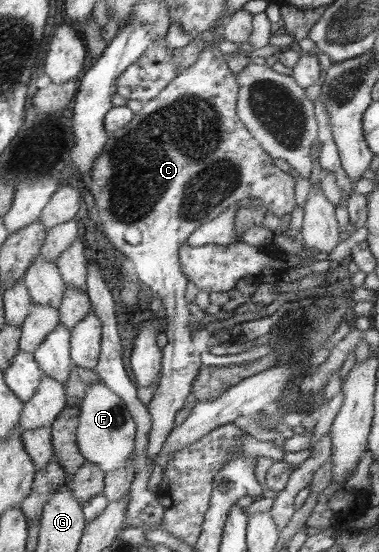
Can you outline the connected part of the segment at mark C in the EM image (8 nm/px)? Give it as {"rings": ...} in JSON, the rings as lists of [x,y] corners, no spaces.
{"rings":[[[207,43],[192,67],[180,72],[156,98],[146,101],[139,114],[126,127],[109,133],[106,147],[93,165],[88,183],[88,190],[96,199],[106,235],[116,249],[134,263],[138,277],[151,292],[162,299],[164,305],[161,314],[164,317],[163,333],[166,334],[168,343],[162,349],[158,389],[147,405],[152,428],[145,452],[152,463],[157,460],[168,434],[175,428],[176,415],[186,405],[192,385],[203,365],[201,354],[196,351],[190,336],[194,332],[193,313],[184,296],[189,279],[181,270],[179,247],[197,227],[216,218],[227,207],[244,197],[258,197],[267,211],[272,211],[280,218],[288,216],[295,208],[294,177],[274,165],[272,157],[262,150],[260,143],[254,139],[237,114],[237,75],[228,68],[225,55],[216,46]]]}

